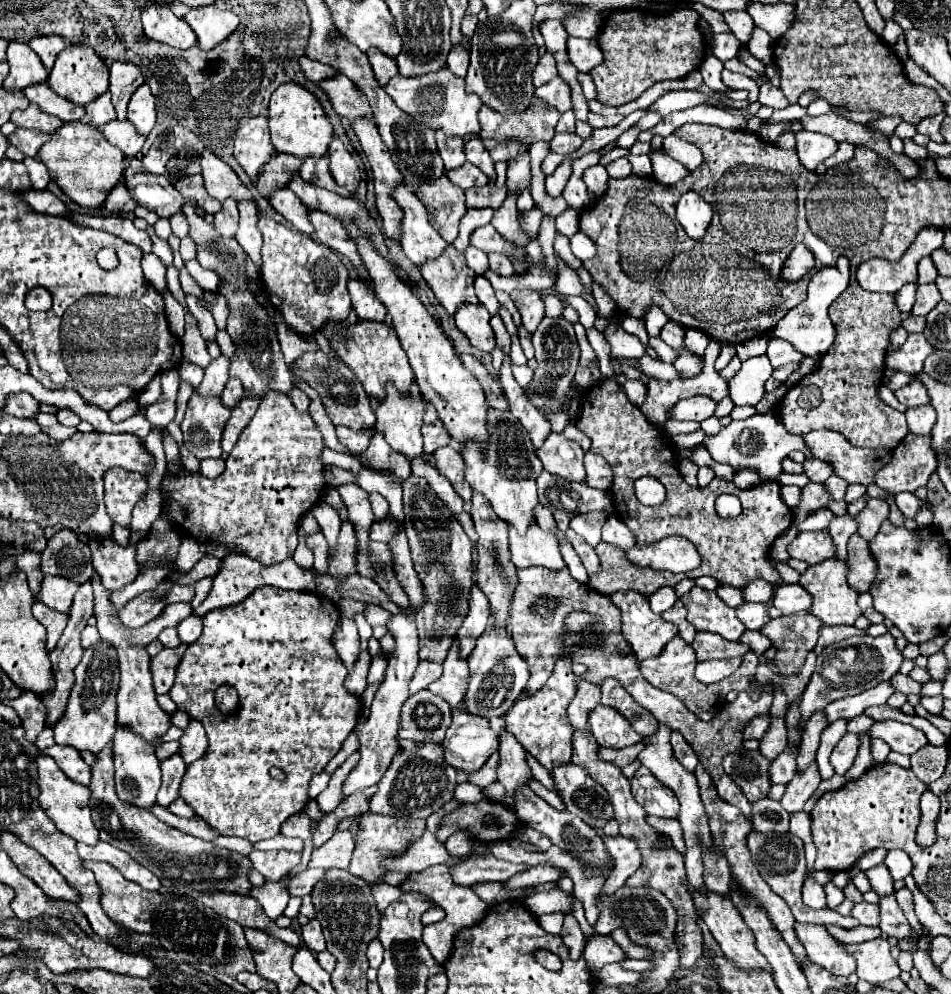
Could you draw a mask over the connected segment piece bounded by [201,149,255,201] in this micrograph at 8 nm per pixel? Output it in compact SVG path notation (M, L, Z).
M209 149L201 153L201 175L205 179L205 189L211 197L225 201L255 201L251 191L241 183L241 179L235 175L235 171L221 161L217 155L213 155Z

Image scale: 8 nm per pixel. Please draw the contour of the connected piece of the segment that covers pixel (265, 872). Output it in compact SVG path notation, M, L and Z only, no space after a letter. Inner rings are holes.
M251 851L247 855L253 861L253 867L267 879L277 881L279 877L285 877L293 867L301 863L301 853L289 853L289 851Z

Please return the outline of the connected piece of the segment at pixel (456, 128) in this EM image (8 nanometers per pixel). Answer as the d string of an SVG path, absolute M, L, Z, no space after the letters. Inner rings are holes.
M447 65L435 73L425 73L419 77L397 75L389 81L385 91L393 97L399 109L413 115L417 121L429 125L431 129L443 129L451 137L463 137L463 135L481 131L479 121L477 121L477 111L483 105L481 99L475 93L467 93L465 79L451 73Z

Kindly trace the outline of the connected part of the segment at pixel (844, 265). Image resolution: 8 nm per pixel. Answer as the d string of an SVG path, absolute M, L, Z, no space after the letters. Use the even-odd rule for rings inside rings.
M839 257L837 263L833 267L825 267L825 269L819 269L811 281L809 281L809 291L807 291L807 299L793 307L775 327L773 335L771 337L781 337L785 341L789 341L797 351L801 351L805 357L815 357L815 359L821 359L829 345L833 343L835 339L835 327L827 315L827 309L829 305L847 289L849 285L849 261L847 257Z

